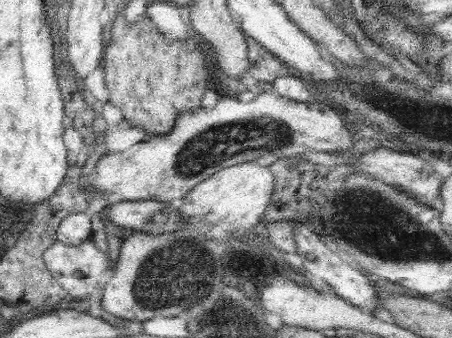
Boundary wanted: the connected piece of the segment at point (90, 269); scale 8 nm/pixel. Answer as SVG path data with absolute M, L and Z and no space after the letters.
M90 238L84 239L79 245L64 245L54 241L48 249L42 252L42 260L52 279L66 292L68 299L81 303L103 283L111 273L108 269L106 253L96 248Z

